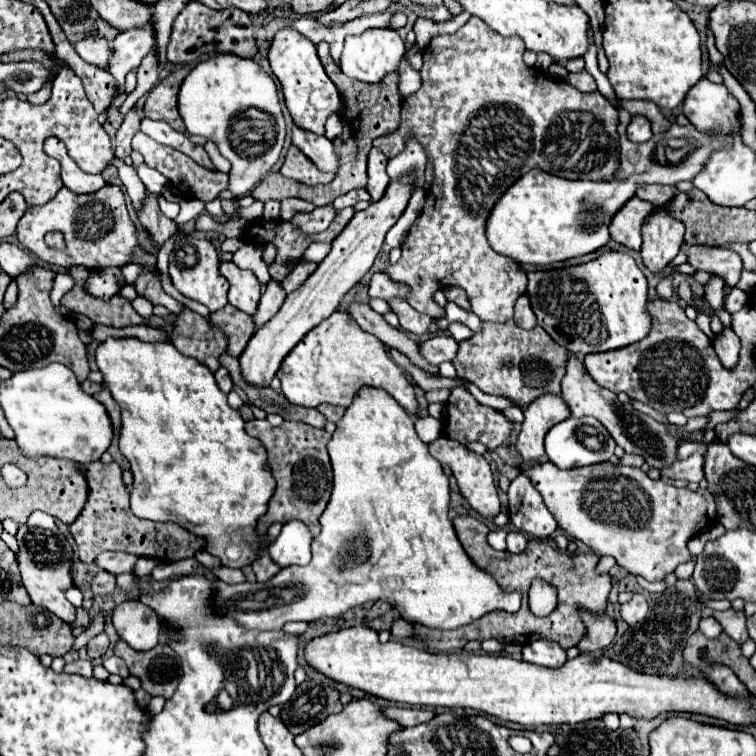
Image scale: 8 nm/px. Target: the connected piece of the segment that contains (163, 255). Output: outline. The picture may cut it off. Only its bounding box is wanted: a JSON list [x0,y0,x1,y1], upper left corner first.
[156,238,173,275]

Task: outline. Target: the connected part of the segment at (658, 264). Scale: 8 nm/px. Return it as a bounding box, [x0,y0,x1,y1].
[641,208,683,274]

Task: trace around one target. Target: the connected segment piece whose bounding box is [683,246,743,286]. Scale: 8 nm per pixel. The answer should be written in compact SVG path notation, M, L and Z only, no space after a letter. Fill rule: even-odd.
M683 246L683 250L689 254L689 264L695 266L697 270L719 274L725 278L729 286L737 284L743 270L743 260L733 250L723 250L713 246L695 246L695 248Z

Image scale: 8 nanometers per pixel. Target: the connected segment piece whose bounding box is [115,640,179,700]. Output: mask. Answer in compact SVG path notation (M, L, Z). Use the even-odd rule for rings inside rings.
M119 640L115 654L125 660L131 676L141 680L141 688L151 696L163 696L169 700L179 682L179 656L167 648L167 644L157 644L151 652L135 652Z

